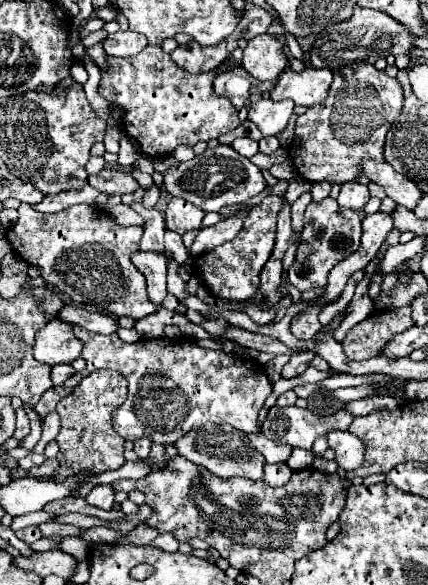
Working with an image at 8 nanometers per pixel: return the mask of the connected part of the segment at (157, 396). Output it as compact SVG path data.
M73 324L73 332L75 332L75 336L79 336L79 340L83 340L83 342L85 342L85 348L83 348L83 358L85 358L87 366L85 366L85 370L83 370L83 372L73 374L73 376L71 376L71 378L69 378L63 386L53 386L51 390L47 390L47 392L41 396L41 400L39 400L39 402L37 402L37 406L35 406L35 410L37 410L37 414L39 414L41 418L45 418L47 414L51 414L51 412L55 410L55 404L57 404L61 398L65 398L65 396L71 392L71 388L75 388L75 384L79 384L79 380L81 380L83 376L87 376L87 374L91 374L93 370L99 370L99 368L113 368L113 370L121 372L121 374L127 378L127 382L129 382L129 388L127 388L129 392L127 392L127 400L125 400L125 404L121 404L121 406L113 412L113 428L115 428L115 430L117 430L117 434L119 434L121 438L125 438L125 440L135 442L137 438L149 438L149 440L153 440L153 442L161 442L161 444L175 444L175 440L179 440L181 436L185 436L189 430L197 430L197 428L201 428L201 426L203 426L203 424L207 424L207 422L213 422L213 424L231 424L233 428L237 428L237 430L241 430L241 432L245 432L245 434L249 434L249 432L259 432L259 422L257 422L259 410L263 408L265 398L273 392L273 384L271 384L271 380L267 378L267 374L262 364L260 364L259 368L254 361L241 360L241 358L231 356L231 354L225 354L223 350L205 350L205 348L199 348L199 346L197 346L197 344L193 344L191 340L179 340L179 342L173 342L173 340L143 338L141 342L127 344L127 342L123 342L117 334L103 336L103 334L87 332L85 328L79 328L77 324Z

